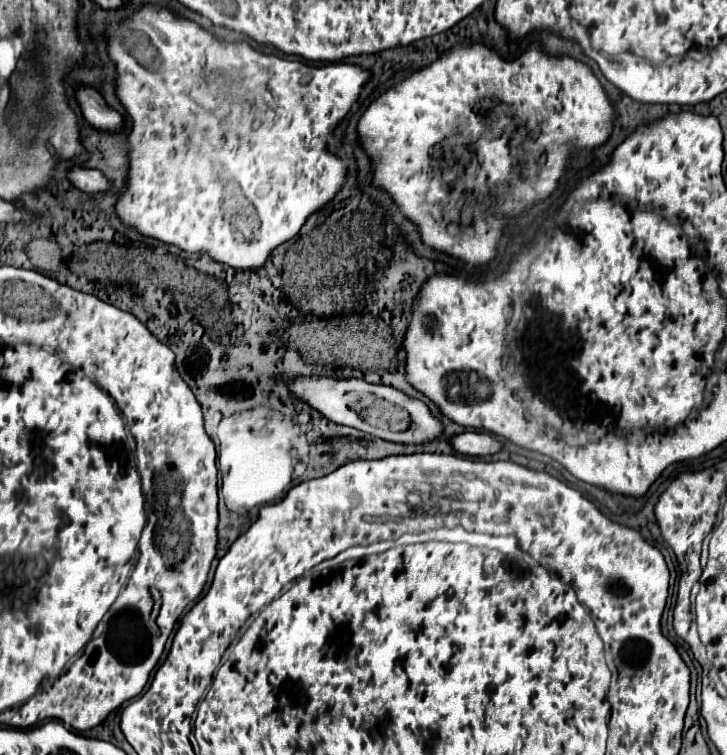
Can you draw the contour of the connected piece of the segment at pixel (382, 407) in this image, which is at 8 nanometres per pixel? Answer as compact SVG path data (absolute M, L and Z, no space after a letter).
M296 378L290 388L312 408L322 412L336 424L352 426L372 436L378 436L396 444L424 444L434 442L444 434L440 418L436 418L422 400L410 398L392 386L368 384L358 378L334 380L334 378Z

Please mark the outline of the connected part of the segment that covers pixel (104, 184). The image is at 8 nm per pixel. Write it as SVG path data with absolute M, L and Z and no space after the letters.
M72 168L68 172L68 178L82 192L106 192L112 184L100 170L90 168Z

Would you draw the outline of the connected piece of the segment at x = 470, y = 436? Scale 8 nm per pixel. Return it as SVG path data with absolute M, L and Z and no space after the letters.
M464 432L464 434L452 436L450 442L456 452L468 454L468 456L488 456L504 448L496 438L482 432Z

